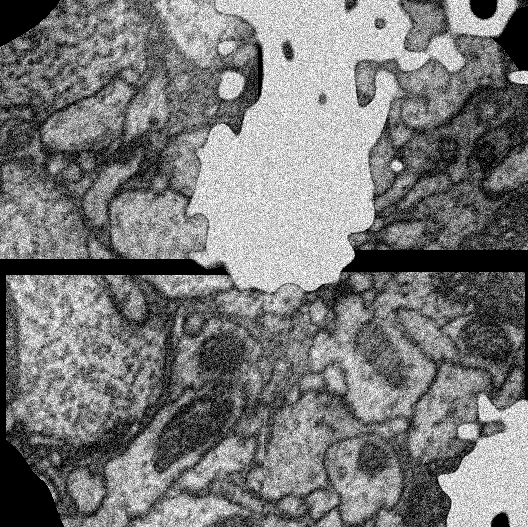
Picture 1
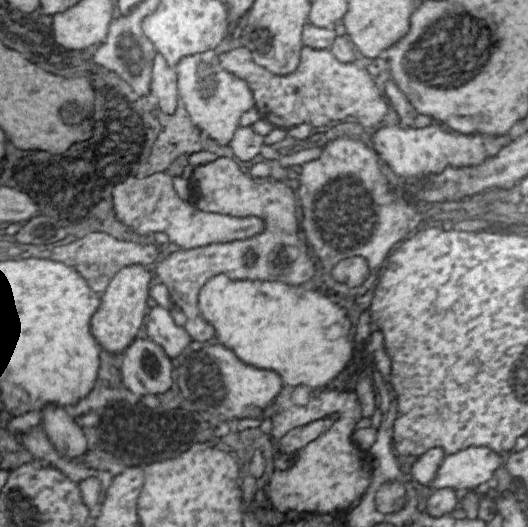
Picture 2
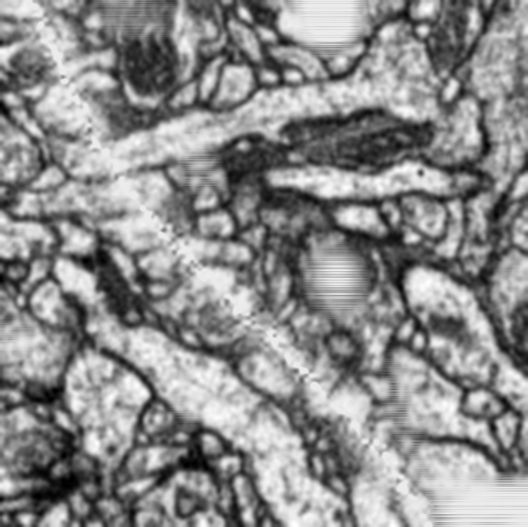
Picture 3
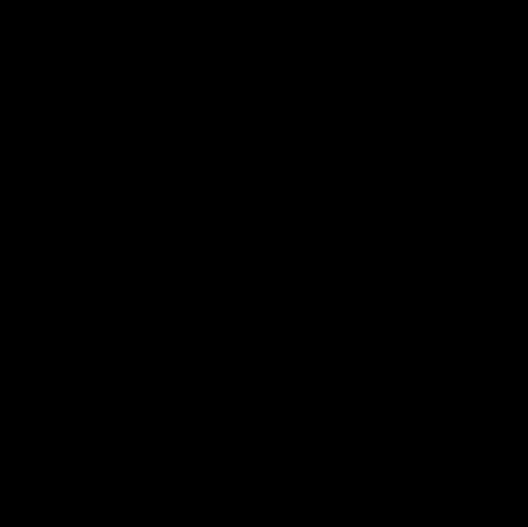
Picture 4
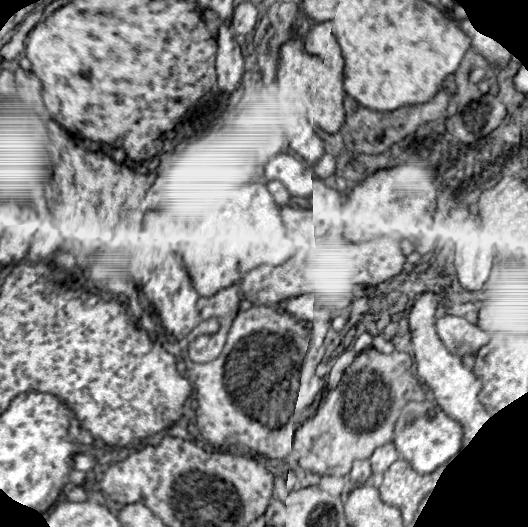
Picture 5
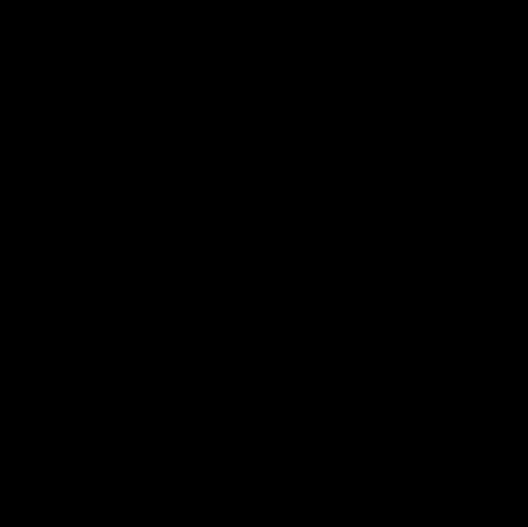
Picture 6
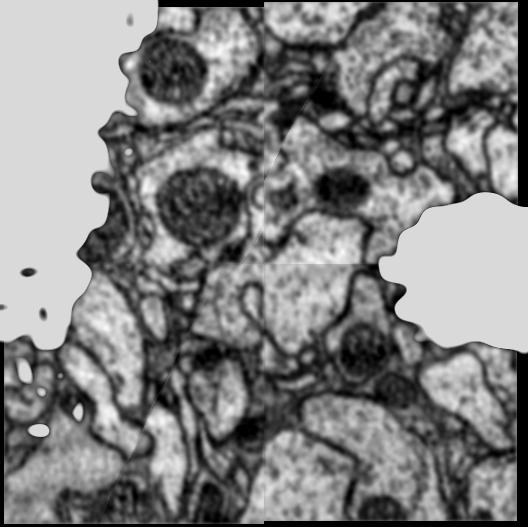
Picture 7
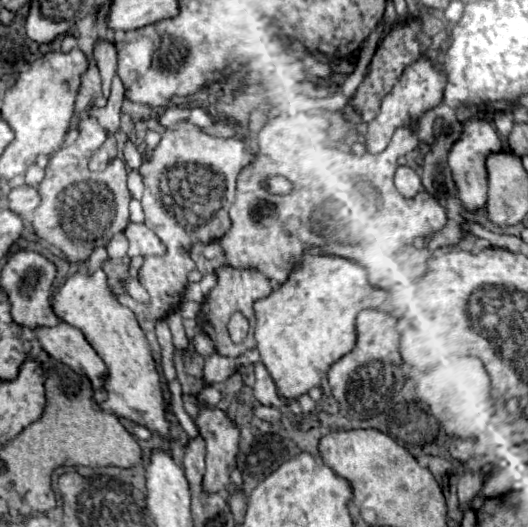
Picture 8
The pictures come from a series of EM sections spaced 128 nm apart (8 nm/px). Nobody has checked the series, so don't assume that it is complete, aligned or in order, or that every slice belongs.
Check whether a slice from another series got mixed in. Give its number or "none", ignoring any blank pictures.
3

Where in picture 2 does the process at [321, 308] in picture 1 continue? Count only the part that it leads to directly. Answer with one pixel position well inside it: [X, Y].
[244, 144]

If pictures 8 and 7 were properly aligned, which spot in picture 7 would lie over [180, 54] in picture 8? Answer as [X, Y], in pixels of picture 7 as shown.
[184, 72]

